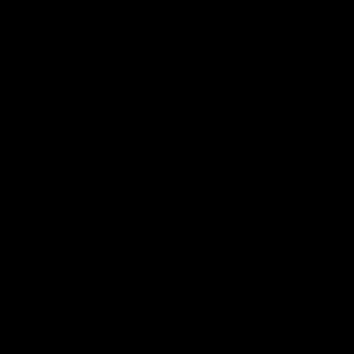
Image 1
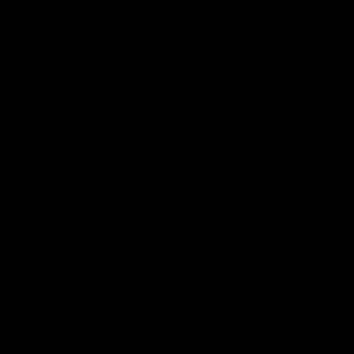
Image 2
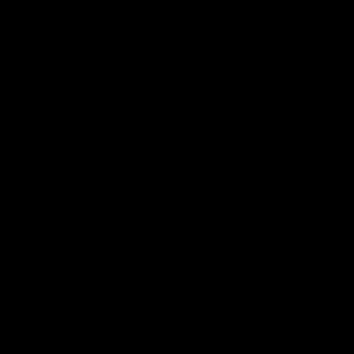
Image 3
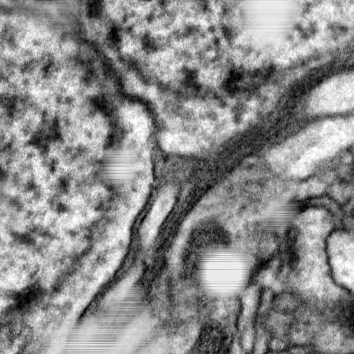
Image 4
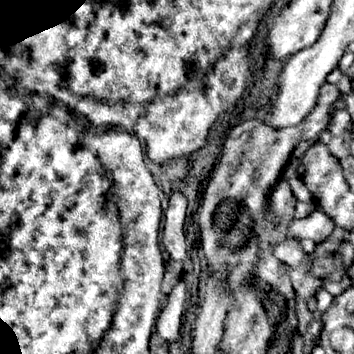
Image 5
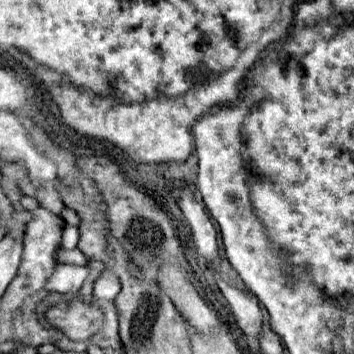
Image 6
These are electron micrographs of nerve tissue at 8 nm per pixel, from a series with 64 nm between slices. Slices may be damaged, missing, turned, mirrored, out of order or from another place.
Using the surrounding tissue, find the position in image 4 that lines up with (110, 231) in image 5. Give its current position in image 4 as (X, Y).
(94, 198)

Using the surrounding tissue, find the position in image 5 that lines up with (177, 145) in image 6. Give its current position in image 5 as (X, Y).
(163, 148)

